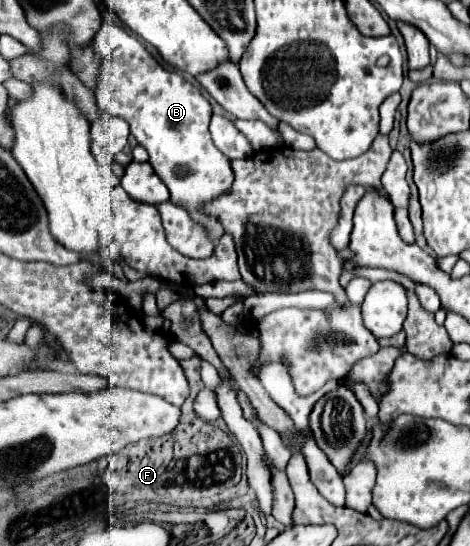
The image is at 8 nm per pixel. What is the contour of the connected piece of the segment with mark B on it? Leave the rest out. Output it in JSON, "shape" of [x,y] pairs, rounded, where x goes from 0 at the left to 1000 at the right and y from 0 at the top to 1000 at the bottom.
{"shape":[[[243,42],[217,46],[217,53],[196,71],[196,86],[217,104],[209,159],[200,167],[213,200],[226,203],[226,207],[260,214],[277,229],[277,244],[315,277],[328,313],[345,324],[345,332],[362,346],[362,368],[370,375],[383,375],[404,394],[404,401],[413,408],[434,416],[443,423],[443,434],[451,434],[451,441],[464,441],[477,430],[477,416],[468,412],[464,397],[434,390],[430,379],[494,346],[498,317],[494,317],[494,306],[489,306],[489,291],[468,273],[460,273],[460,266],[451,262],[451,251],[447,251],[447,240],[443,240],[451,196],[447,196],[443,181],[426,170],[421,159],[400,152],[396,145],[387,145],[379,134],[353,130],[306,90],[302,79],[294,79],[281,64],[272,64],[264,53],[255,53]]]}

